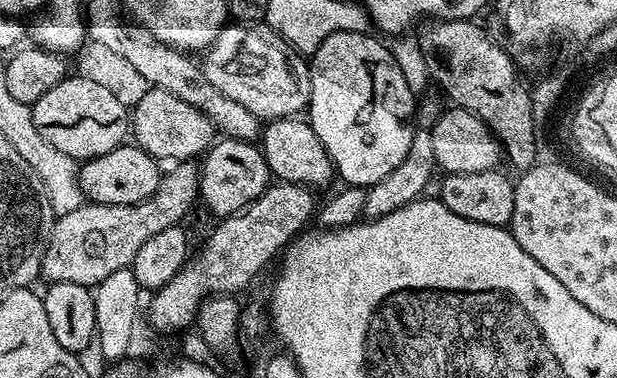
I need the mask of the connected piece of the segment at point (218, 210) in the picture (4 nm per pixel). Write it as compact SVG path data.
M216 139L207 149L199 170L199 194L215 218L235 216L249 207L272 183L273 177L262 151L250 140Z

